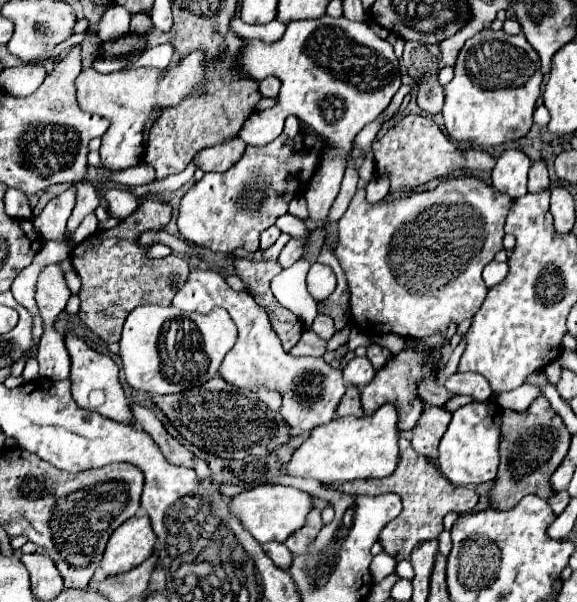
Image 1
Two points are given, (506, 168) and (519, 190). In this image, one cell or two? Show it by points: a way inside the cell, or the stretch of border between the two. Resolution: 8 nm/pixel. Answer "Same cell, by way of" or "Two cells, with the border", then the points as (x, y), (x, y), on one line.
Same cell, by way of (517, 191)

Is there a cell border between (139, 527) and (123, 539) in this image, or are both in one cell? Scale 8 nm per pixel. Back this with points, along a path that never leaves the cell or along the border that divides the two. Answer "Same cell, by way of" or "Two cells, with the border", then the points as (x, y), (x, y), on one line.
Same cell, by way of (131, 531)

